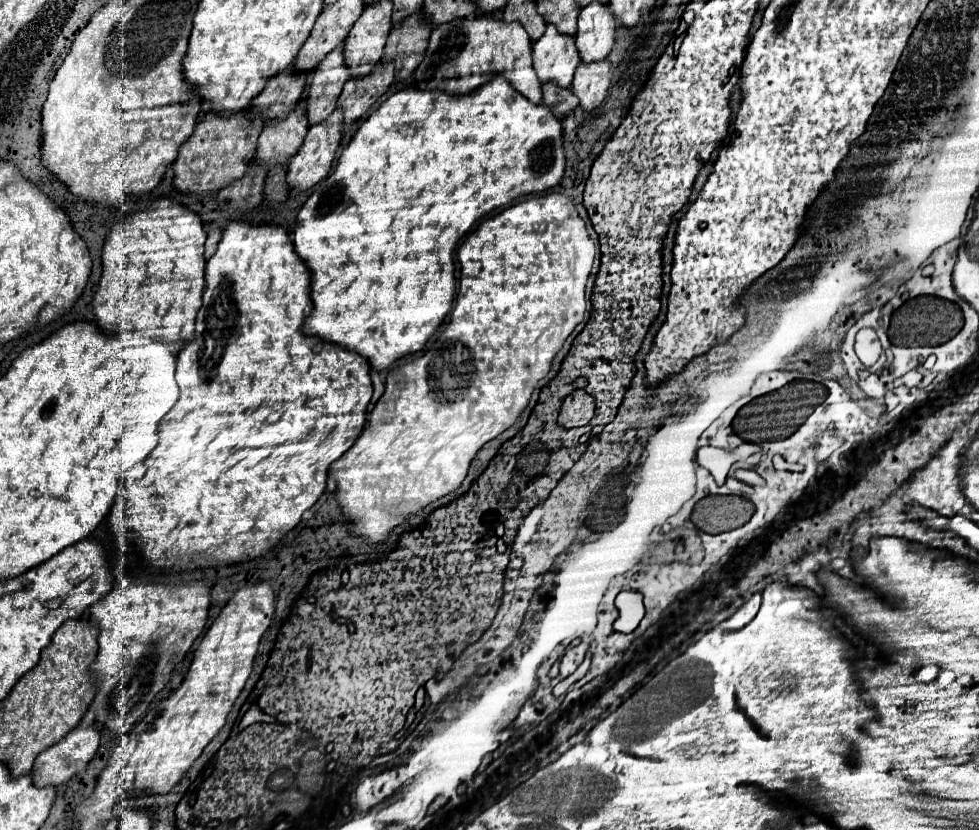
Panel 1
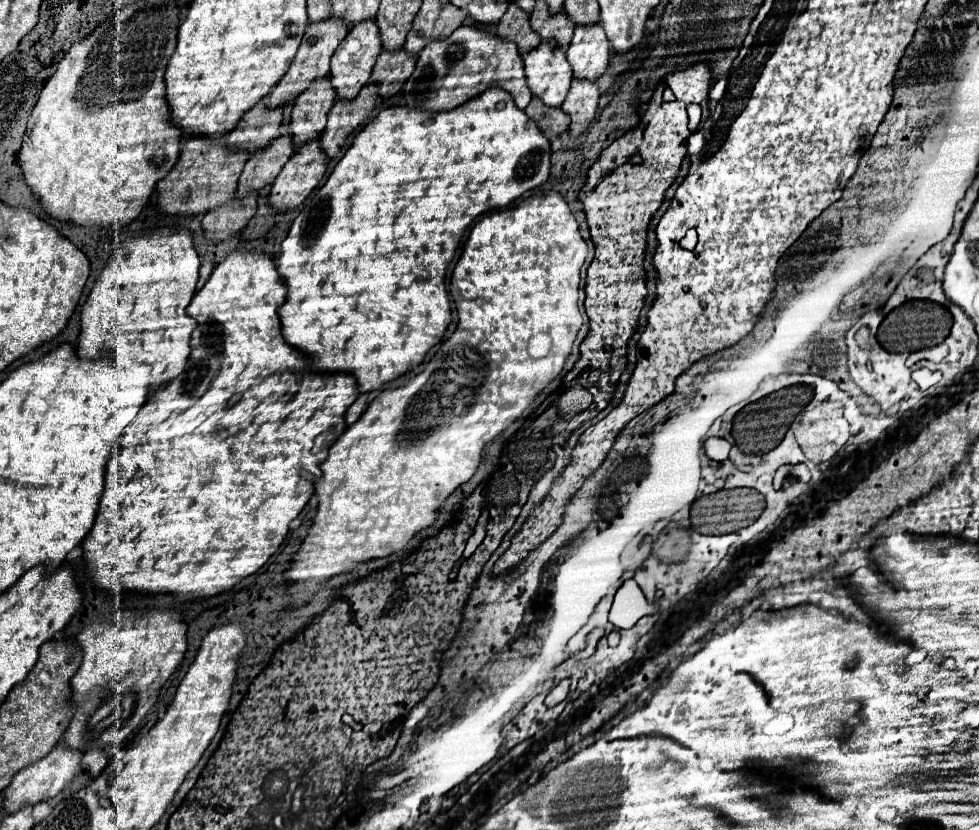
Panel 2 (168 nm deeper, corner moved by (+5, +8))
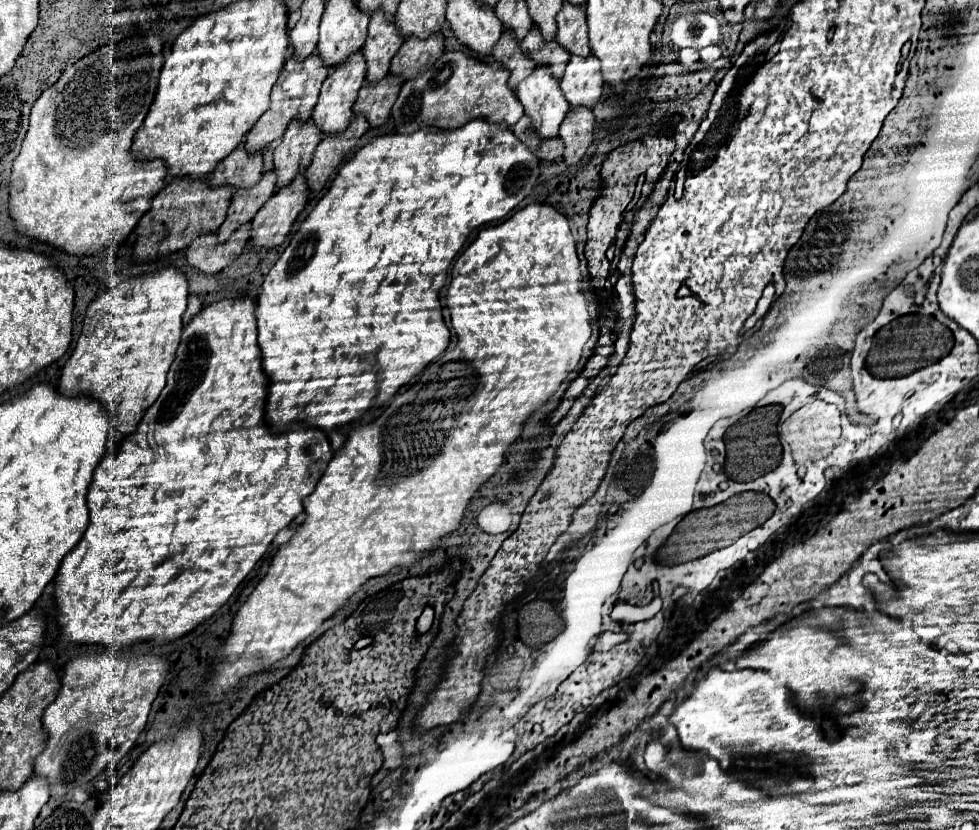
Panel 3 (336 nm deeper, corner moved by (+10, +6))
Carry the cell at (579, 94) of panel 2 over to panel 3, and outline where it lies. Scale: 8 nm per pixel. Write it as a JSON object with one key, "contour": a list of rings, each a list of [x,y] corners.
{"contour":[[[572,107],[566,113],[566,117],[560,125],[560,137],[562,137],[564,147],[566,147],[564,161],[568,165],[576,165],[584,157],[588,145],[594,139],[592,137],[594,123],[596,123],[594,113],[588,107]]]}

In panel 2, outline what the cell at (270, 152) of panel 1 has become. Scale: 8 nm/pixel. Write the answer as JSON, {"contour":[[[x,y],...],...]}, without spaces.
{"contour":[[[279,137],[267,149],[251,155],[239,179],[237,199],[243,199],[245,195],[255,193],[267,185],[273,185],[275,177],[281,173],[283,165],[291,159],[291,155],[293,155],[291,137]]]}

